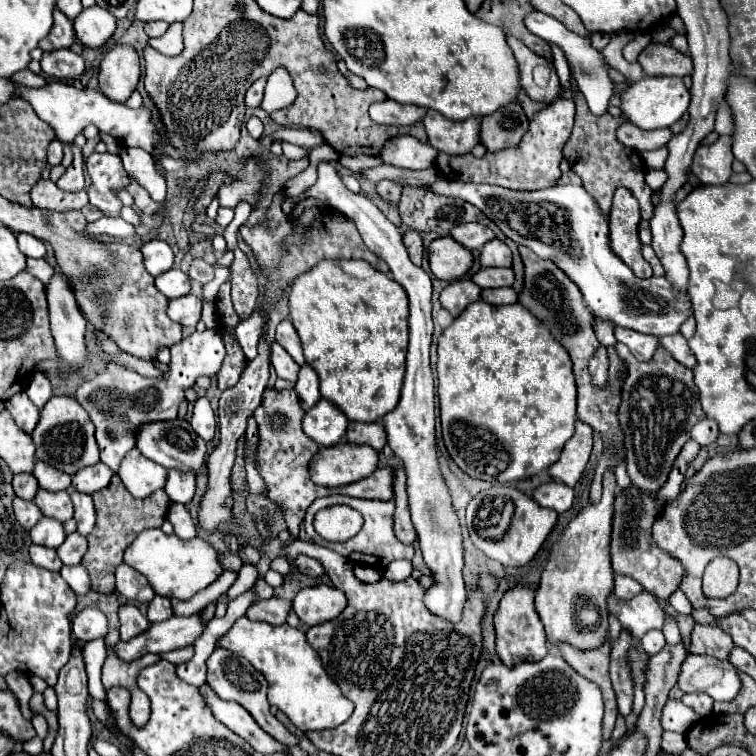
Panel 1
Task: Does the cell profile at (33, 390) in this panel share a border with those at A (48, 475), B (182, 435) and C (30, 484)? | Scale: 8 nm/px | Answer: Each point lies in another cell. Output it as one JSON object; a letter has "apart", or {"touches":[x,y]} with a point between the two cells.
{"A":"apart","B":"apart","C":"apart"}

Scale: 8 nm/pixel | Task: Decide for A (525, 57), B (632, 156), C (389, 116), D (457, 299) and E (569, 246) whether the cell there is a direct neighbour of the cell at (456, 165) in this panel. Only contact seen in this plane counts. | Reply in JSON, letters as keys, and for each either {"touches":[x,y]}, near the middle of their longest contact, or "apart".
{"A":{"touches":[551,101]},"B":{"touches":[573,123]},"C":"apart","D":"apart","E":{"touches":[497,185]}}

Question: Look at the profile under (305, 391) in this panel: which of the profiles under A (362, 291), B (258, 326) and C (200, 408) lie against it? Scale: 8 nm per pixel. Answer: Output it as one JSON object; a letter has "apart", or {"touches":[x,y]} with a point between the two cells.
{"A":{"touches":[317,376]},"B":"apart","C":"apart"}

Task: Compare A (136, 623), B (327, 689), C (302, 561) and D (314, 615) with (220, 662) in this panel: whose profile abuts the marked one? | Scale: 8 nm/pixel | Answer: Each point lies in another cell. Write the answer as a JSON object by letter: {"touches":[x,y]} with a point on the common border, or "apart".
{"A":"apart","B":{"touches":[242,657]},"C":"apart","D":"apart"}

